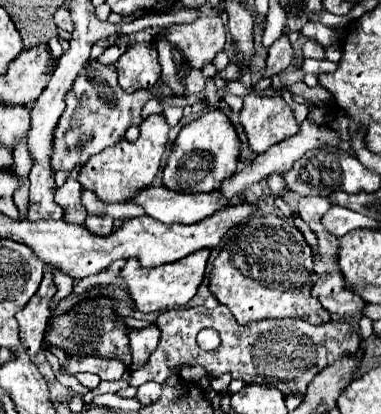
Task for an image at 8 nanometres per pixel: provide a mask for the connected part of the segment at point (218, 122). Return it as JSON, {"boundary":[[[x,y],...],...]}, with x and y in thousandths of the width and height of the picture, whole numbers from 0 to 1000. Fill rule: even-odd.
{"boundary":[[[577,266],[541,271],[530,285],[488,300],[472,314],[462,343],[451,348],[451,367],[425,415],[430,449],[446,454],[451,464],[488,464],[488,469],[567,464],[583,435],[604,430],[619,415],[625,367],[630,338],[619,329],[614,304],[588,280],[588,271]]]}

